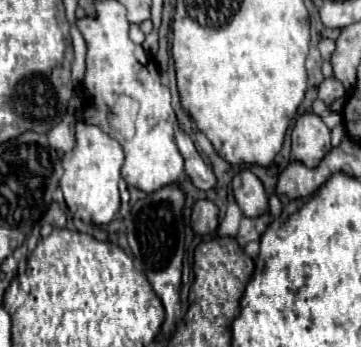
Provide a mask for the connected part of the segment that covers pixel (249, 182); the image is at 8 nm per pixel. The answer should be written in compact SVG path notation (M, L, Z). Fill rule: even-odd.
M241 170L233 178L231 188L233 188L235 202L239 204L239 208L241 208L241 212L245 216L255 218L255 216L267 212L267 194L265 194L265 188L263 188L261 180L251 170Z

